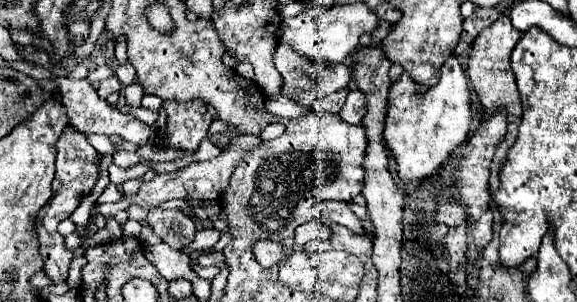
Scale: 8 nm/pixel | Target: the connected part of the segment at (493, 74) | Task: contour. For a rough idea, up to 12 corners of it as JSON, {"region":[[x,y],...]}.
{"region":[[500,16],[472,44],[468,76],[480,110],[522,106],[510,52],[522,34]]}

